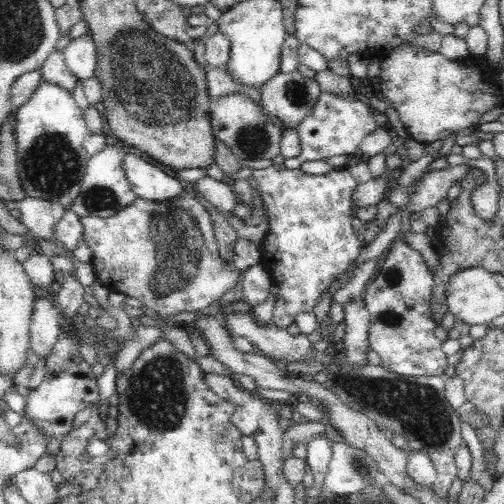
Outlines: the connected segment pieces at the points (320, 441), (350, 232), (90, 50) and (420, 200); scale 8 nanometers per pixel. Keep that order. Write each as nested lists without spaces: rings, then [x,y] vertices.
[[[326,436],[312,437],[307,443],[307,459],[305,462],[310,465],[314,474],[314,484],[311,489],[306,490],[306,498],[320,494],[324,488],[332,453],[331,440],[327,439]]]
[[[273,164],[267,168],[256,169],[252,173],[252,179],[258,182],[258,191],[261,195],[264,205],[267,207],[267,215],[269,216],[270,232],[267,232],[266,238],[262,240],[261,248],[261,262],[260,264],[270,275],[271,281],[278,282],[278,302],[276,302],[276,308],[273,313],[273,324],[276,324],[279,328],[286,330],[288,326],[291,326],[296,322],[296,316],[300,312],[312,313],[314,306],[318,302],[323,293],[322,290],[326,290],[337,276],[346,271],[351,264],[359,258],[360,252],[364,249],[363,244],[360,242],[357,234],[351,223],[353,215],[350,213],[352,207],[352,192],[356,190],[358,182],[351,176],[350,171],[347,168],[334,168],[323,176],[312,176],[310,173],[303,172],[302,169],[286,169],[286,165]]]
[[[88,31],[72,39],[63,50],[64,60],[74,78],[84,82],[95,74],[97,63],[96,45]]]
[[[448,165],[445,169],[428,172],[416,188],[416,194],[406,204],[406,217],[412,213],[422,213],[430,206],[437,206],[451,188],[452,182],[461,182],[466,178],[466,173],[472,168],[470,165]]]

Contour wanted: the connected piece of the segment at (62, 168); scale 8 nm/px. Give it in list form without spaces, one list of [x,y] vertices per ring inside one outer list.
[[[46,81],[36,87],[31,99],[26,104],[19,106],[14,111],[18,170],[26,195],[40,200],[49,200],[49,203],[60,204],[70,210],[74,200],[80,194],[81,181],[85,176],[88,159],[99,153],[106,144],[105,134],[92,134],[91,125],[85,119],[85,111],[78,106],[72,93]]]

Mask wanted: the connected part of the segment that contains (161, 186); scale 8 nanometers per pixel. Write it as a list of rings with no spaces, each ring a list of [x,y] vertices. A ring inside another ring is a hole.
[[[124,152],[124,172],[132,191],[142,200],[172,200],[187,191],[187,185],[133,153]]]

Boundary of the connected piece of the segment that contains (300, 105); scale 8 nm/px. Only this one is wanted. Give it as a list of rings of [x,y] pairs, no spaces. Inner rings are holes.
[[[278,71],[259,88],[263,108],[287,126],[298,126],[312,110],[320,93],[319,82],[296,72]]]

